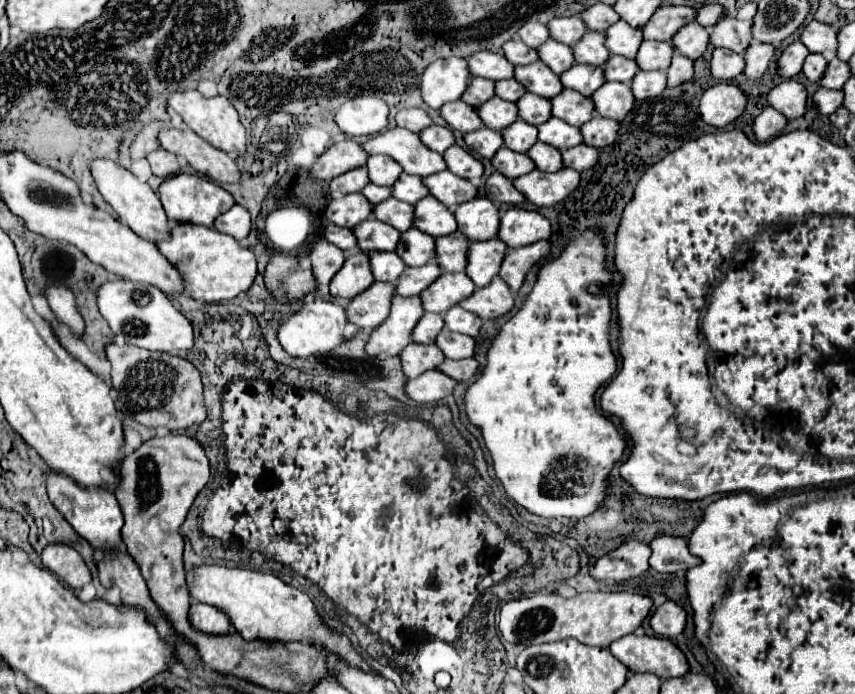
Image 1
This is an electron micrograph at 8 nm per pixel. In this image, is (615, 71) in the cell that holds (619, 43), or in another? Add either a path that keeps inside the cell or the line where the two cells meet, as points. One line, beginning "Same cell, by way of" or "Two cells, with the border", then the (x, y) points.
Two cells, with the border (611, 54), (624, 56), (630, 59), (635, 59)

